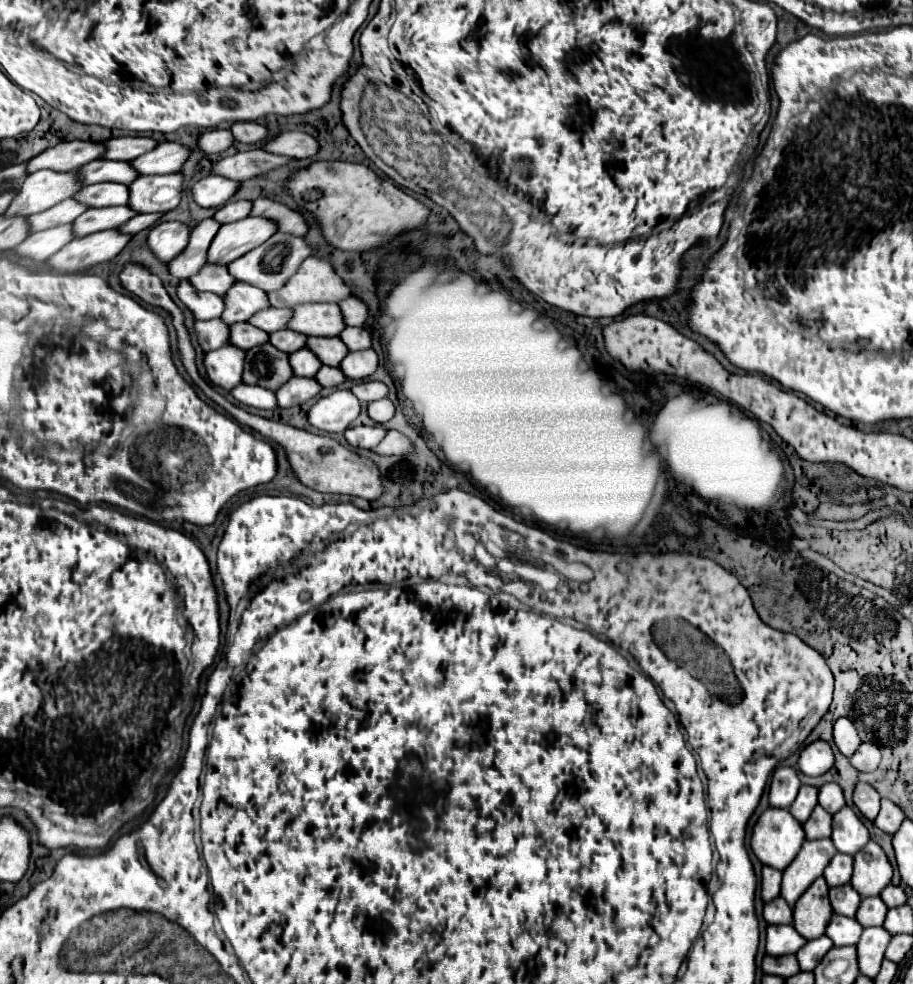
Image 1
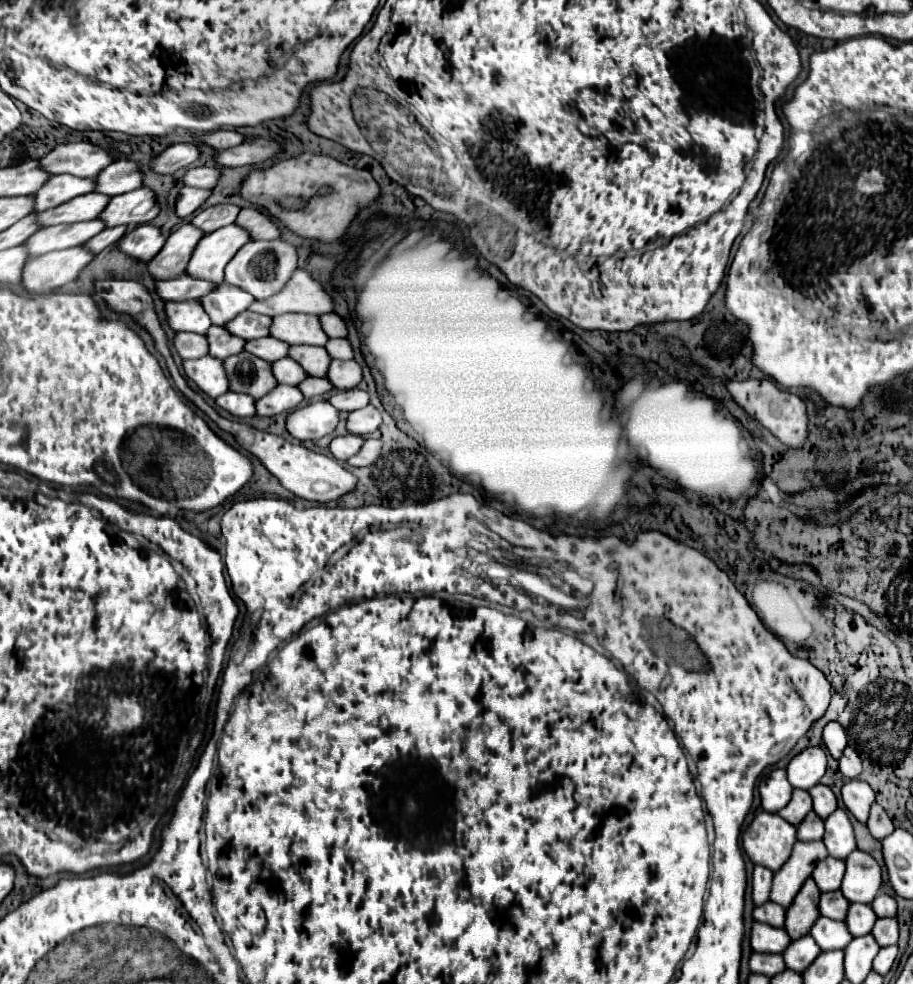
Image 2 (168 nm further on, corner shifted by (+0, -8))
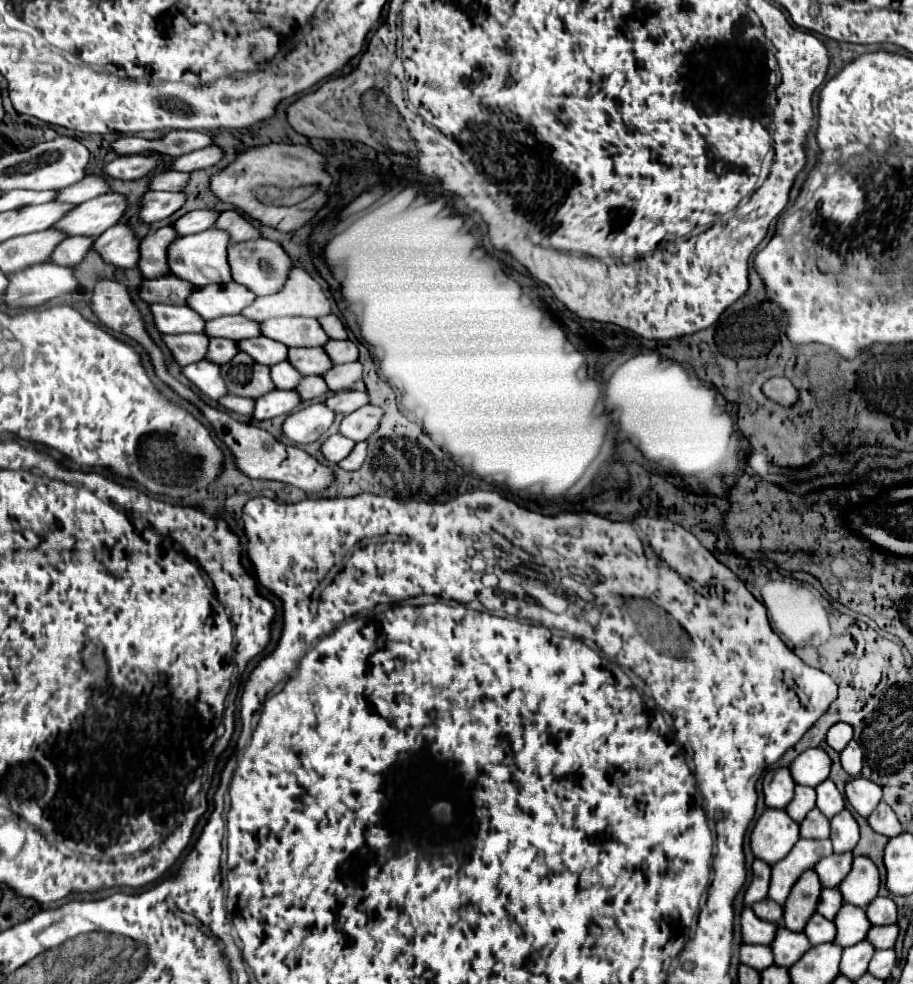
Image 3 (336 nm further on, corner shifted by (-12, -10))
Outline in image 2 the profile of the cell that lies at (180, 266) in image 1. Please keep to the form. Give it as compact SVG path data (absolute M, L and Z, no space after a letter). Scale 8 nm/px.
M192 224L180 226L168 236L160 254L148 262L150 274L156 280L170 280L186 274L186 260L190 260L190 252L194 250L194 244L202 240L202 236L204 232Z

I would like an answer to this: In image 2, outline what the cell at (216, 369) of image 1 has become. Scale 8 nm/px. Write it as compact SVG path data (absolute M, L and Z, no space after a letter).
M214 356L186 360L184 370L188 378L192 378L198 388L210 398L218 398L230 390L230 382L226 380L226 368L222 368L222 362L214 360Z

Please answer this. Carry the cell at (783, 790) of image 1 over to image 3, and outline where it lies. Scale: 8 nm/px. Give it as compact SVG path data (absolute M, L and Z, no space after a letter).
M774 768L764 774L762 792L768 808L786 808L794 796L794 780L788 768Z

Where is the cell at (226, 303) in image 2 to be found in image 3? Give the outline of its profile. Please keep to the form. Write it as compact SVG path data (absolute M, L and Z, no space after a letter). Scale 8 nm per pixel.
M230 282L196 288L190 298L186 298L186 304L204 320L210 320L226 314L240 314L246 306L254 302L254 298L256 296L246 286Z

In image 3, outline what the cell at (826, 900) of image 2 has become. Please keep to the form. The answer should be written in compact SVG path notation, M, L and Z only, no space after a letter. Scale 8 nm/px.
M822 888L822 898L818 900L818 914L822 914L828 920L834 920L836 912L842 906L842 896L838 890L826 890Z

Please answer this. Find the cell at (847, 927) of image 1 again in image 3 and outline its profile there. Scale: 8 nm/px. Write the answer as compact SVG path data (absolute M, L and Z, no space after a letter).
M812 914L810 922L806 922L804 930L806 938L810 938L810 944L822 944L822 942L832 942L834 940L834 924L822 914Z

